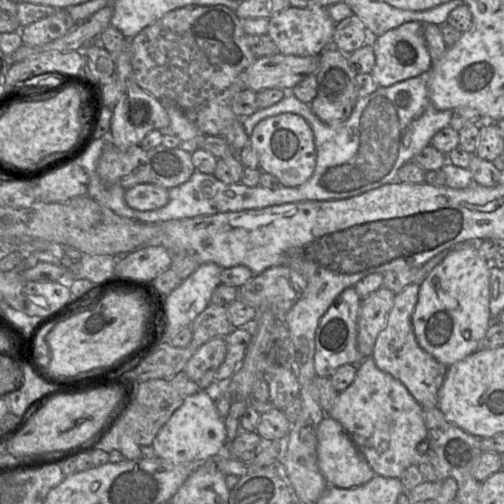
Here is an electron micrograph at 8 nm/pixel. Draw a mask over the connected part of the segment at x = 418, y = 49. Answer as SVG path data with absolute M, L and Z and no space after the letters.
M417 21L406 22L375 39L375 65L371 75L379 87L388 87L417 76L426 76L429 72L433 64L423 36L423 28L424 25Z

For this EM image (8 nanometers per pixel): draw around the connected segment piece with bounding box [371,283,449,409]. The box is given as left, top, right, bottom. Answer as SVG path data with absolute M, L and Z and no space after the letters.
M411 283L395 294L393 307L385 326L376 338L371 358L380 370L402 382L424 409L430 409L438 406L438 393L449 366L438 362L416 339L411 318L418 300L419 288L419 284Z

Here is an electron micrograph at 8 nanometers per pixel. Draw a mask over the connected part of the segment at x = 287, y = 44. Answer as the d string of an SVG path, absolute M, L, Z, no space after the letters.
M288 6L268 19L267 35L275 43L278 52L284 55L313 56L332 45L336 23L330 17L328 7L298 8Z

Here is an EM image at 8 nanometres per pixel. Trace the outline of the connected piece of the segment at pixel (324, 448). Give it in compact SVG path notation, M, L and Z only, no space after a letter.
M326 415L317 427L316 439L318 466L330 486L355 488L374 477L374 471L337 420Z

